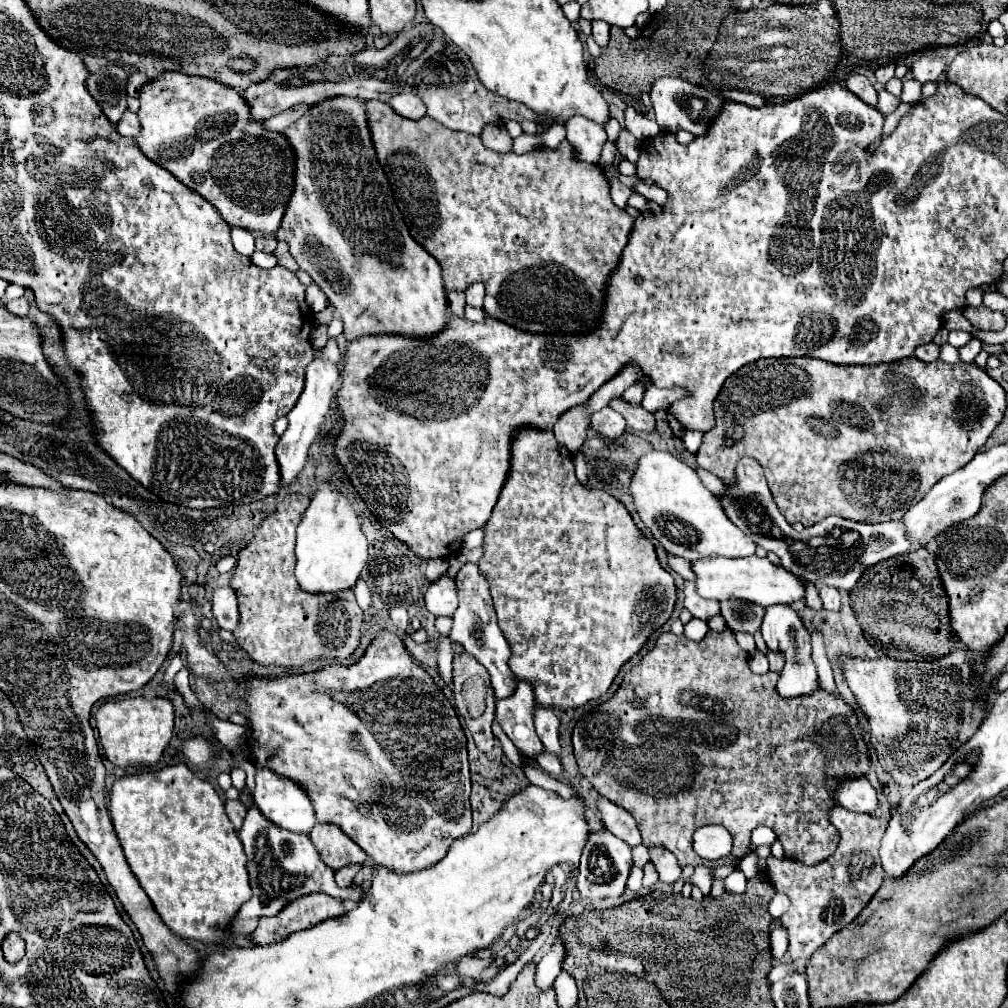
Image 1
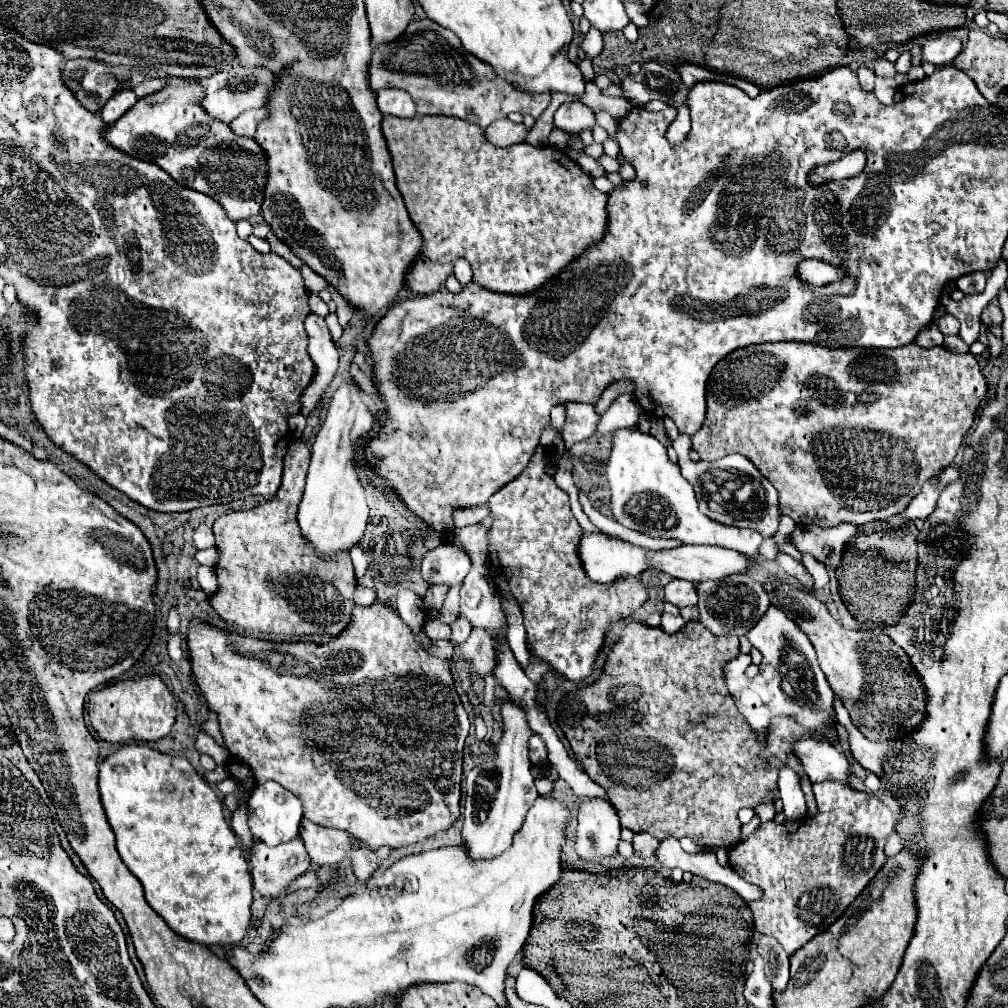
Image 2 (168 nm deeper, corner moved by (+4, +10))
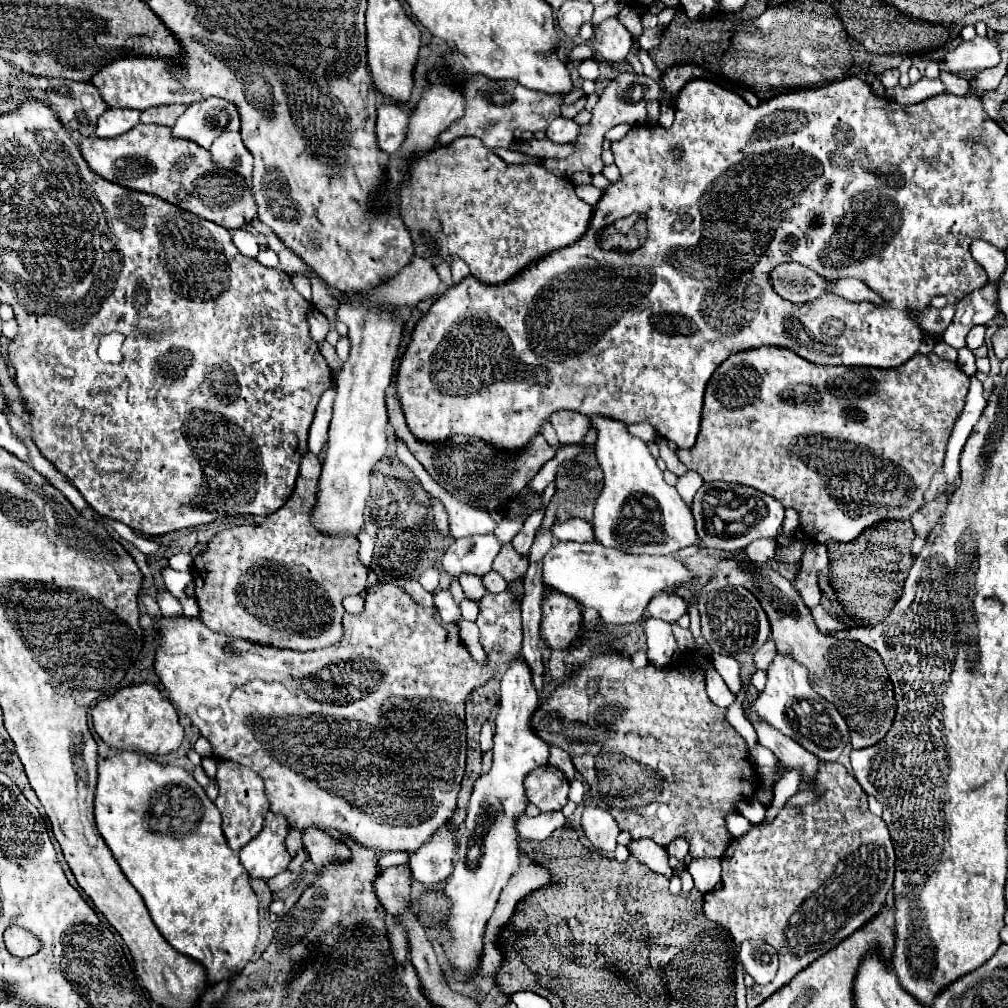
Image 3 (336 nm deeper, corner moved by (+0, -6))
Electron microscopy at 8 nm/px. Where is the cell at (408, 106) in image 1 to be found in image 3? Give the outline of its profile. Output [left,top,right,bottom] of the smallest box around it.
[375,102,409,154]

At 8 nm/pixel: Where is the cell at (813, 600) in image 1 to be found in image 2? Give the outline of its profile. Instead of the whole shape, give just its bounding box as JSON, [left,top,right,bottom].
[775,554,813,590]

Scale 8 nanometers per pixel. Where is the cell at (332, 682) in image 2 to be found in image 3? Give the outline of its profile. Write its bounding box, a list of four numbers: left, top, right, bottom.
[153,582,497,852]

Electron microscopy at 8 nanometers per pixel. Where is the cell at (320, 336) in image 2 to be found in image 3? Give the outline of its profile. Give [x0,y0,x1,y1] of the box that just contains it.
[307,304,329,344]

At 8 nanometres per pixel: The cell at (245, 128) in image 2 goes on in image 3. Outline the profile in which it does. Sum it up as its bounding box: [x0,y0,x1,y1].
[211,132,253,180]

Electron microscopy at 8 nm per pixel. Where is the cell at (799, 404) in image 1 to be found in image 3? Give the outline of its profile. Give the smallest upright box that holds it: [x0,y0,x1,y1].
[677,346,969,544]

